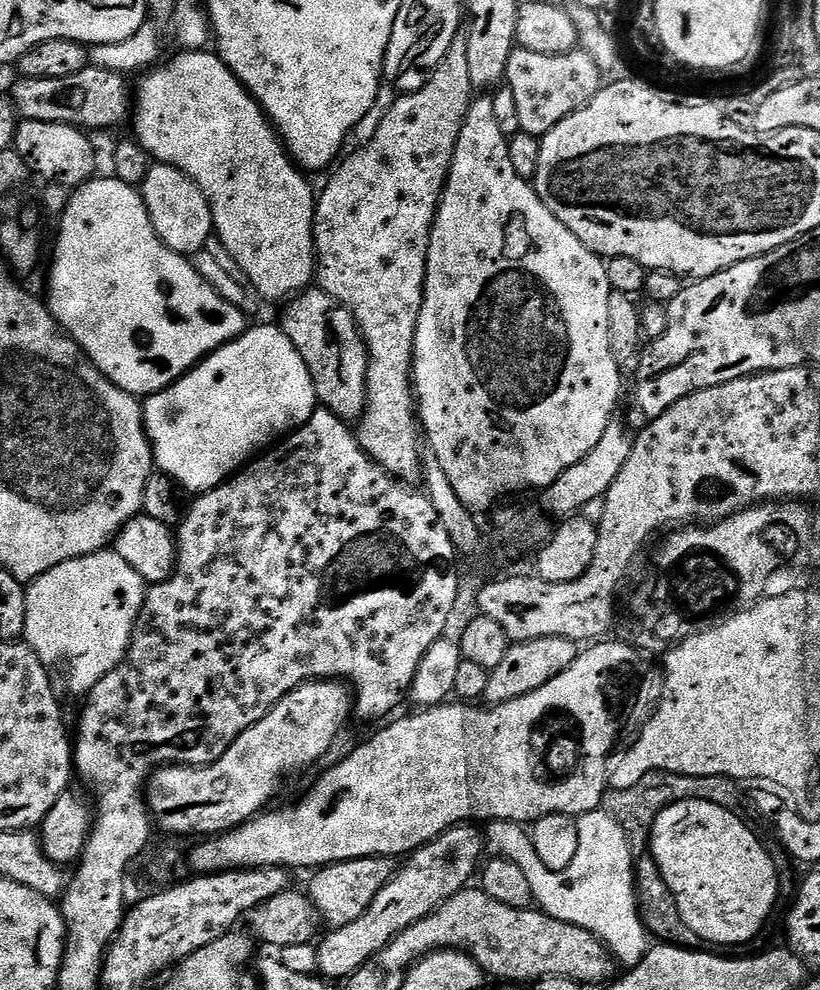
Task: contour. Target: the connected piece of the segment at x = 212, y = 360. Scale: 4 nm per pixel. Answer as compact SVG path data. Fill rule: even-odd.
M260 324L257 328L255 326L249 327L237 340L231 340L229 344L224 344L218 350L211 352L205 360L195 364L186 375L175 380L166 390L147 397L143 401L142 407L144 410L144 429L149 442L152 444L155 467L163 475L169 476L181 489L189 488L192 494L199 494L209 492L211 488L217 488L233 474L241 471L253 458L259 457L269 446L275 445L281 438L287 437L296 429L307 424L308 419L317 410L318 401L314 382L310 378L310 370L306 366L302 354L298 354L294 342L290 342L290 338L286 338L283 327L276 325L275 328L272 324Z

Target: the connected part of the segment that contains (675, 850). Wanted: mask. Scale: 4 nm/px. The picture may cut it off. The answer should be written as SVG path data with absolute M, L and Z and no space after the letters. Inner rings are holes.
M687 800L662 810L652 827L652 857L674 894L674 902L678 902L678 914L709 945L744 944L754 939L771 918L780 896L778 865L772 861L765 841L760 841L736 815L733 809L714 806L709 800Z

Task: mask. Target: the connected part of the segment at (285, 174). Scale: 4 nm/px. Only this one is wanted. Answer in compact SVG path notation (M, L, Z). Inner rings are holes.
M180 50L180 53L173 58L169 64L161 63L151 70L145 71L139 77L140 85L134 88L134 120L136 116L135 139L140 141L149 156L157 164L169 164L178 170L182 170L188 177L195 182L198 190L206 198L206 202L212 211L212 227L214 229L215 239L224 243L224 248L228 251L228 256L234 263L240 267L239 275L250 285L251 291L255 293L261 301L265 300L284 300L295 297L304 291L313 283L316 275L316 243L314 242L314 222L316 221L316 201L317 193L312 193L312 188L308 185L309 177L294 163L291 156L288 155L287 148L284 147L283 140L280 139L277 131L272 126L260 103L255 100L244 83L229 70L220 59L219 55L212 50L201 50L198 52L189 52Z

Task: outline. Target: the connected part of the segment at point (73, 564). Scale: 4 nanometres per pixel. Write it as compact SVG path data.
M114 550L95 552L77 560L67 560L54 566L46 574L31 581L26 591L26 626L23 639L29 648L40 656L45 668L52 670L57 664L68 673L64 680L76 692L87 694L92 691L110 670L114 670L124 661L128 647L132 644L132 633L136 631L136 619L144 605L146 585L144 579L123 560Z

